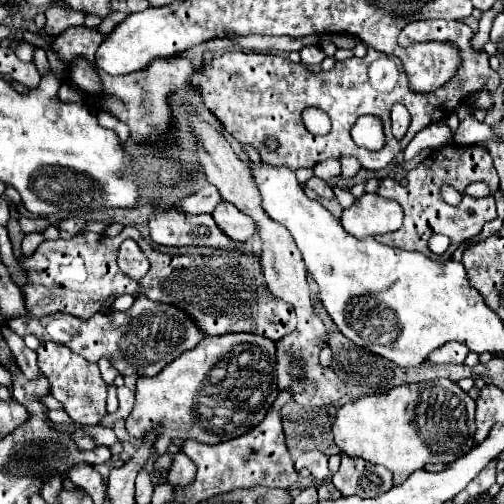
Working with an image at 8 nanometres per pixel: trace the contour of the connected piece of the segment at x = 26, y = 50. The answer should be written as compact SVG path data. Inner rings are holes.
M22 39L15 50L15 54L20 60L31 62L33 61L34 51L35 47Z

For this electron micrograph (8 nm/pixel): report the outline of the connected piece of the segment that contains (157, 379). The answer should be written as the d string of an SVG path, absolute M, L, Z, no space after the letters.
M225 334L217 338L207 336L199 342L197 348L181 354L177 362L171 362L159 374L151 378L141 376L137 380L135 406L129 418L125 420L125 430L139 440L143 440L147 432L155 430L155 450L159 456L167 452L167 446L173 442L173 438L197 440L203 444L219 444L255 428L269 412L277 394L279 390L275 378L275 342L257 334Z

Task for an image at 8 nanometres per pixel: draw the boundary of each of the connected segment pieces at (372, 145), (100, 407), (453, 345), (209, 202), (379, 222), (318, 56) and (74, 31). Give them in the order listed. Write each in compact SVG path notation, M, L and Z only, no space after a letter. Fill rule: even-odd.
M361 116L355 122L351 136L359 146L369 148L369 150L379 150L385 146L385 134L383 134L381 120L373 116Z
M41 342L37 348L37 366L51 382L51 396L55 396L62 403L66 413L72 420L81 425L97 425L105 416L105 398L107 386L99 374L99 366L85 362L79 354L73 354L67 346L57 342Z
M447 342L441 348L433 350L433 354L429 354L429 362L433 364L463 364L465 356L469 354L469 348L461 342Z
M207 184L199 192L183 198L177 204L177 208L183 210L183 212L187 212L187 214L205 214L205 212L211 214L219 202L221 202L219 190L215 186L211 186L211 184Z
M363 194L355 204L343 210L341 224L355 238L395 232L401 228L403 210L395 200L385 200L379 194Z
M307 46L299 54L301 54L301 62L307 66L319 66L325 60L325 52L321 46Z
M73 26L65 30L61 36L55 38L53 50L71 64L75 56L85 56L91 64L95 58L95 50L103 42L103 34L99 34L97 28L85 28L85 26Z

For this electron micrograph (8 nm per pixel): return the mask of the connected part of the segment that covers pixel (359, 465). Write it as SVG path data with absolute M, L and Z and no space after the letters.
M341 458L339 470L333 474L331 482L343 496L375 498L385 494L391 484L391 472L385 466L373 466L363 458Z

